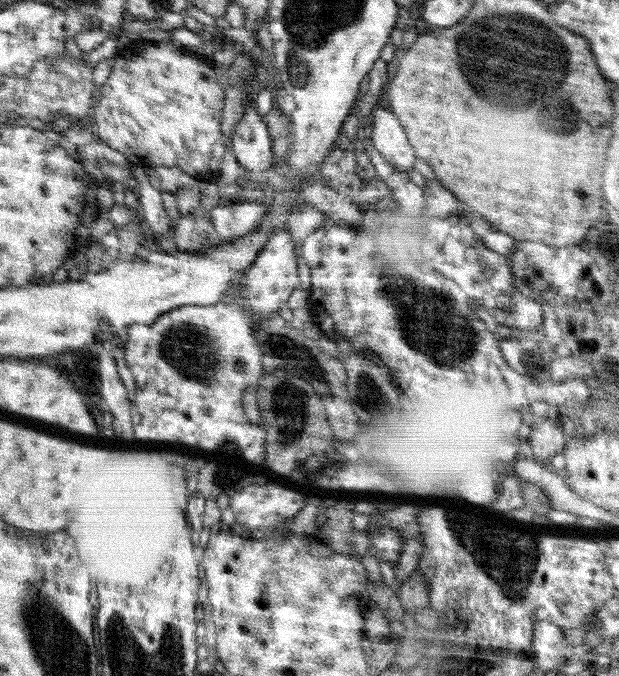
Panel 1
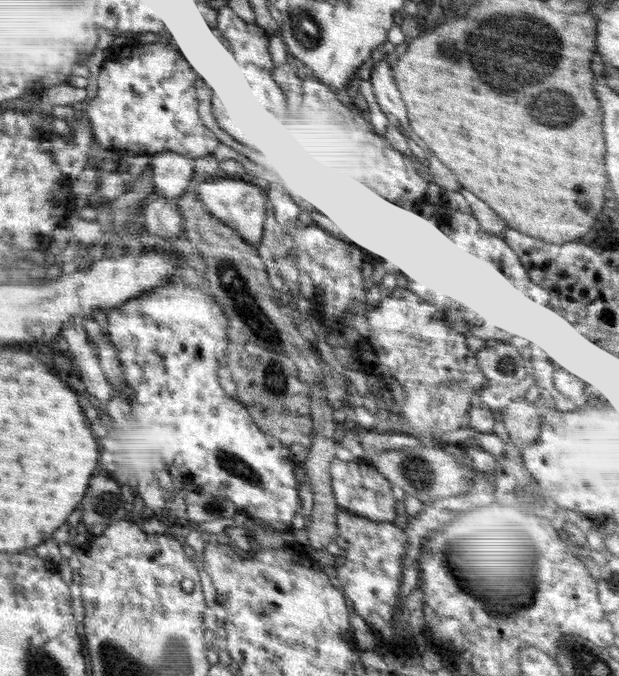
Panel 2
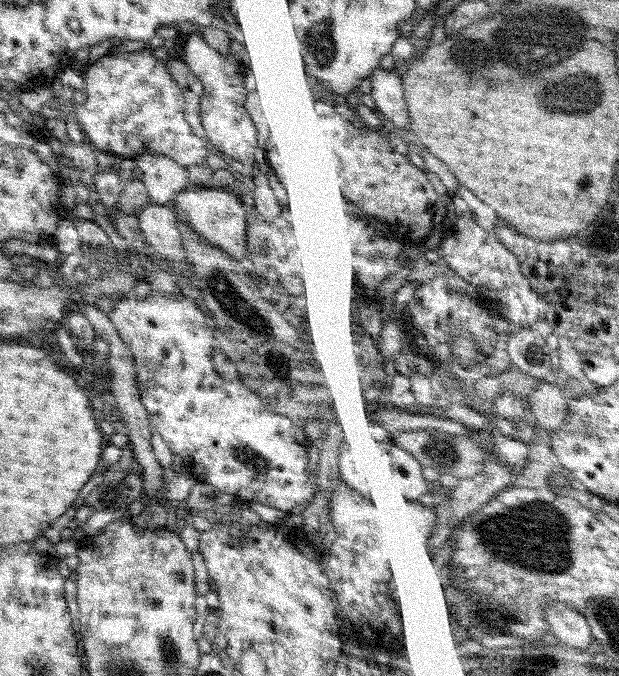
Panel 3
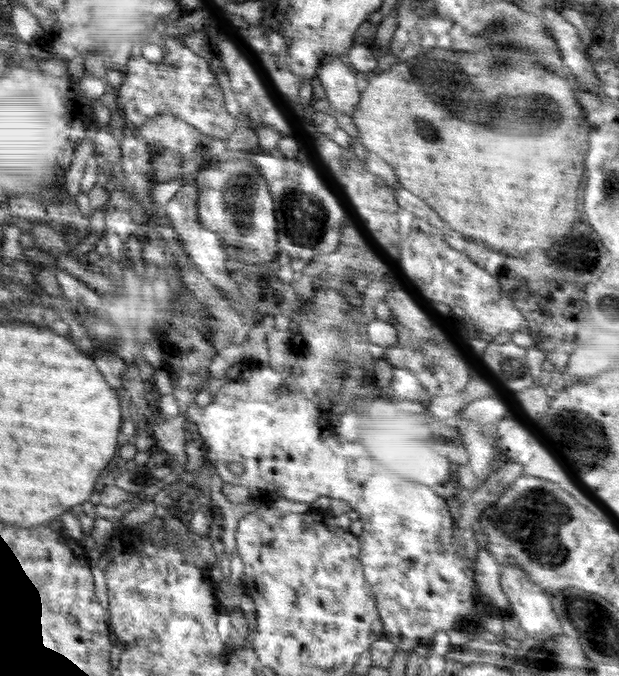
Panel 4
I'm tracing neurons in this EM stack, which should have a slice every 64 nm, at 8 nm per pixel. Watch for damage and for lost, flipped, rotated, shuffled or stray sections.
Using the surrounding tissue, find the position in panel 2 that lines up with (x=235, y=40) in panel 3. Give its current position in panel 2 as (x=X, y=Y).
(x=263, y=7)

